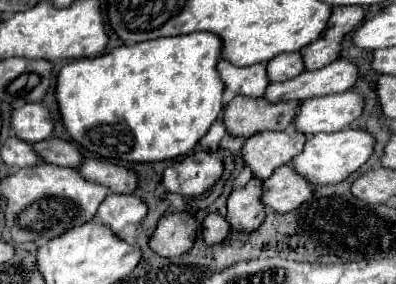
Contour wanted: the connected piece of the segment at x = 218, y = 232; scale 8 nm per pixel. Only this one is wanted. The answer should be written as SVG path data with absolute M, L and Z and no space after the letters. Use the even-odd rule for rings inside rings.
M212 212L204 218L204 222L202 222L202 240L204 240L204 244L208 244L208 246L220 244L228 234L230 234L230 224L226 222L224 216Z

